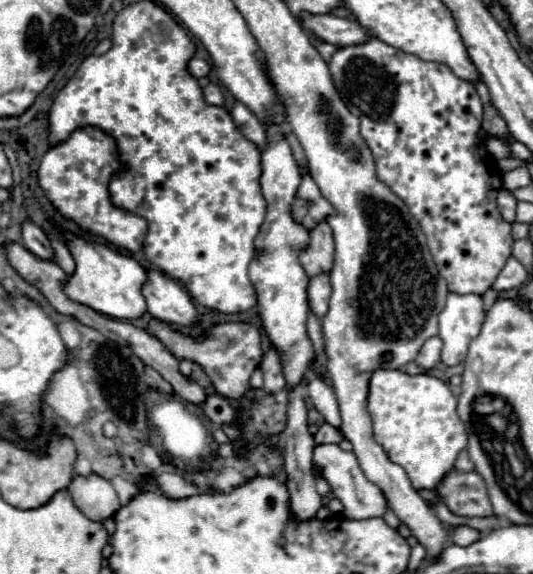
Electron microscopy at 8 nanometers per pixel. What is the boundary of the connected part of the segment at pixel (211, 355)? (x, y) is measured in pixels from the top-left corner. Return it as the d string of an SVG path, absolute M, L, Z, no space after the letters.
M152 321L150 333L160 339L168 351L172 351L180 359L190 359L198 363L206 375L212 379L216 391L226 399L242 399L250 389L250 375L260 365L262 349L260 349L260 331L248 323L224 323L216 325L208 337L190 339L184 333L172 331L164 321Z

